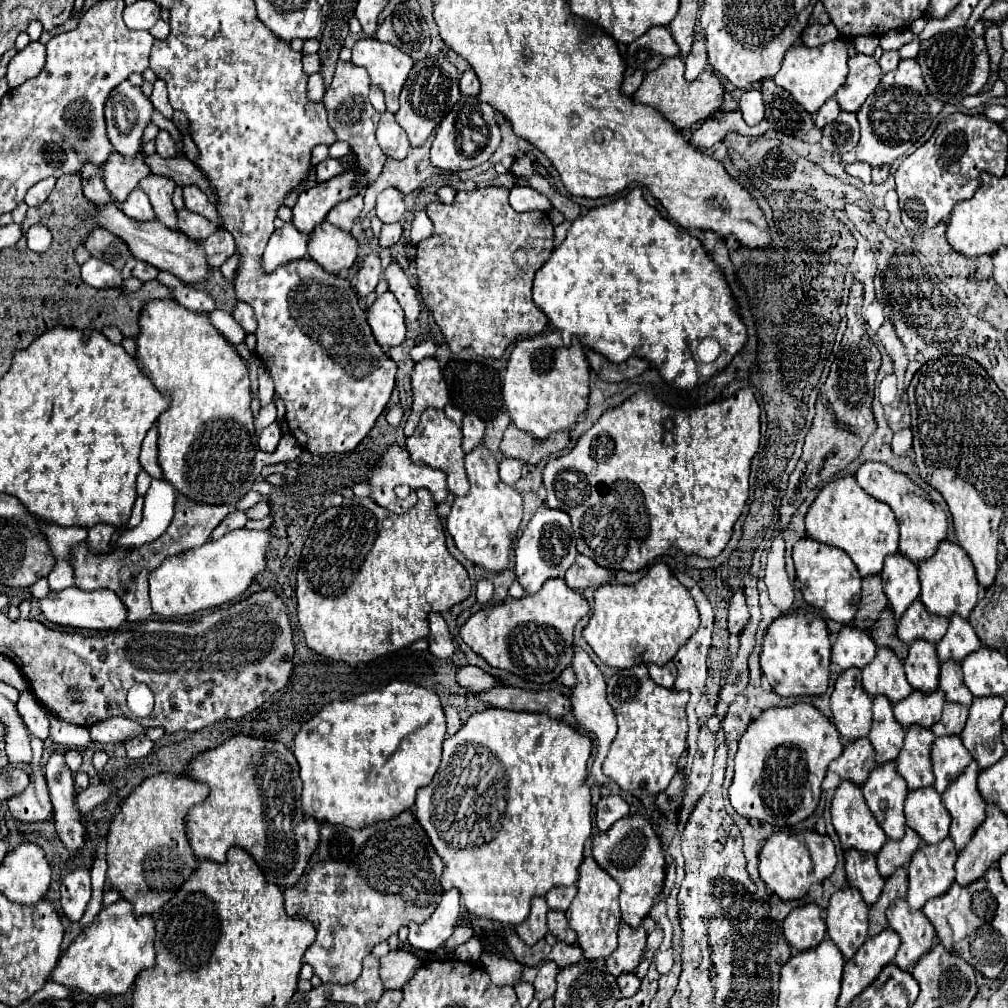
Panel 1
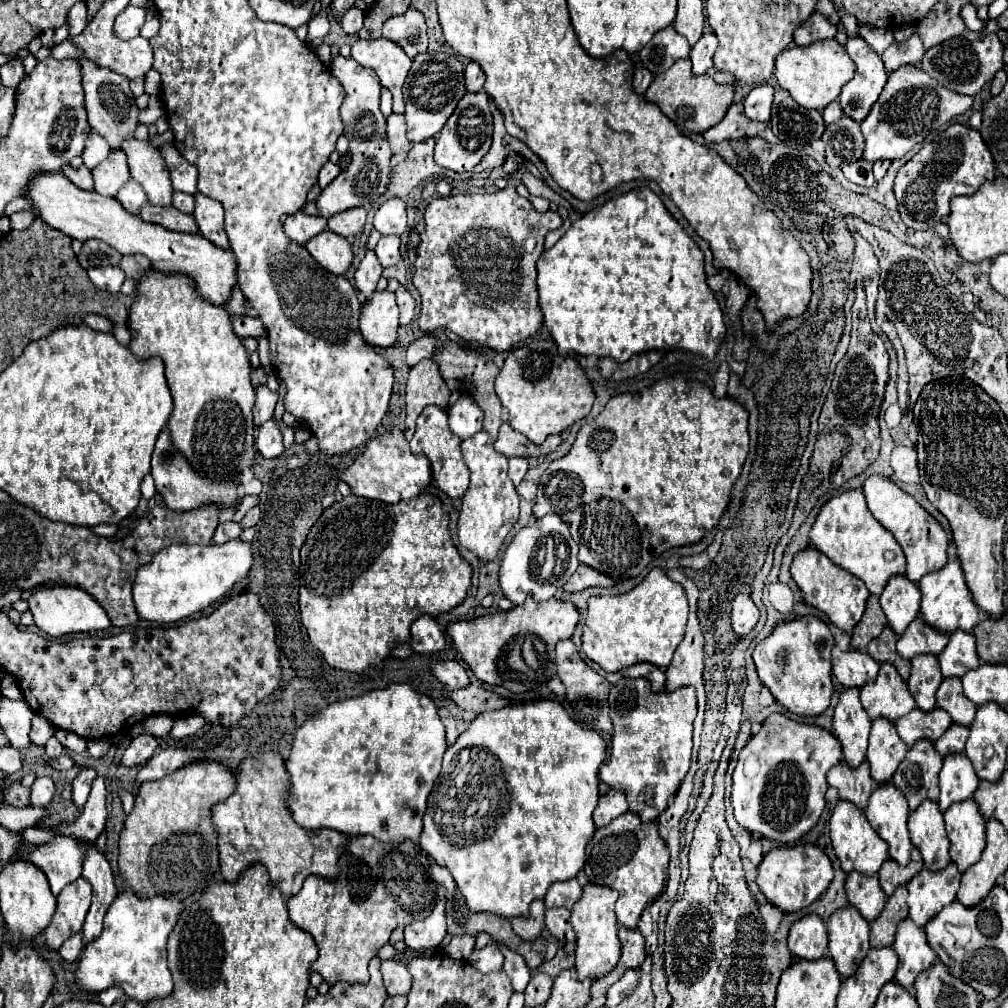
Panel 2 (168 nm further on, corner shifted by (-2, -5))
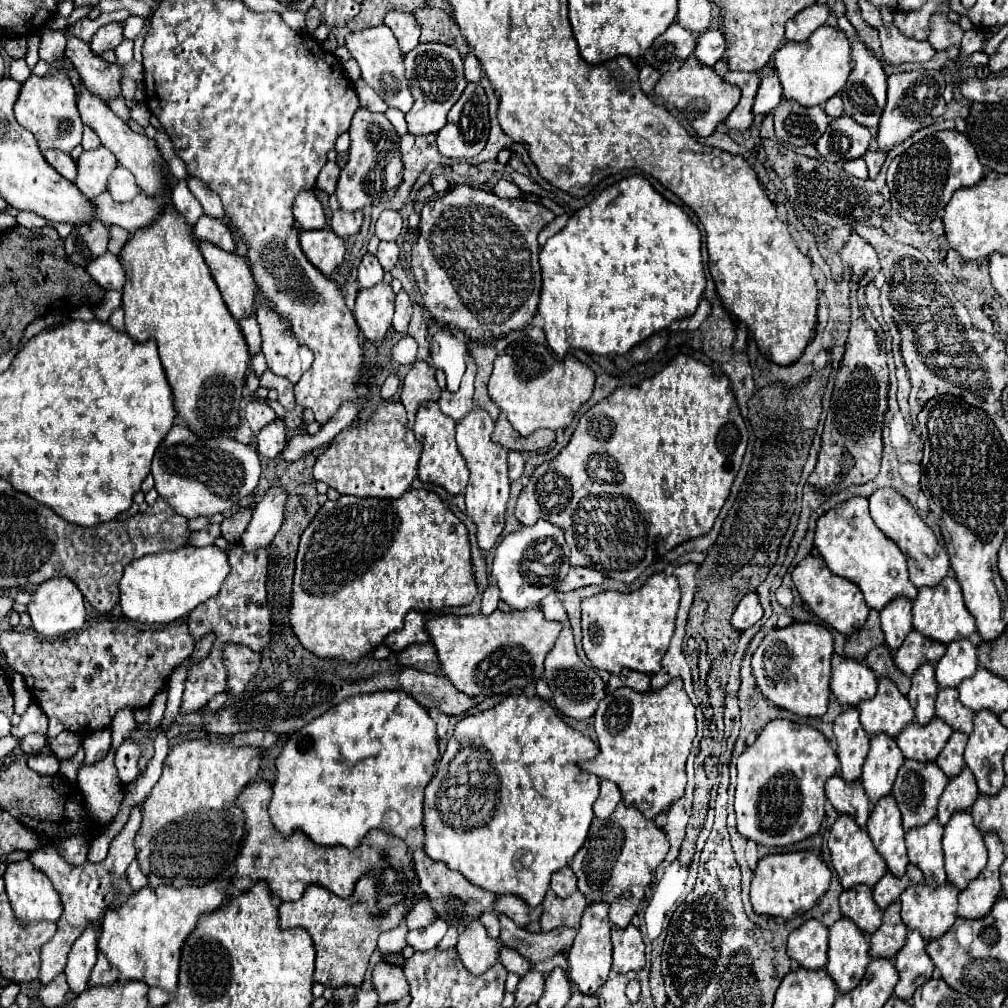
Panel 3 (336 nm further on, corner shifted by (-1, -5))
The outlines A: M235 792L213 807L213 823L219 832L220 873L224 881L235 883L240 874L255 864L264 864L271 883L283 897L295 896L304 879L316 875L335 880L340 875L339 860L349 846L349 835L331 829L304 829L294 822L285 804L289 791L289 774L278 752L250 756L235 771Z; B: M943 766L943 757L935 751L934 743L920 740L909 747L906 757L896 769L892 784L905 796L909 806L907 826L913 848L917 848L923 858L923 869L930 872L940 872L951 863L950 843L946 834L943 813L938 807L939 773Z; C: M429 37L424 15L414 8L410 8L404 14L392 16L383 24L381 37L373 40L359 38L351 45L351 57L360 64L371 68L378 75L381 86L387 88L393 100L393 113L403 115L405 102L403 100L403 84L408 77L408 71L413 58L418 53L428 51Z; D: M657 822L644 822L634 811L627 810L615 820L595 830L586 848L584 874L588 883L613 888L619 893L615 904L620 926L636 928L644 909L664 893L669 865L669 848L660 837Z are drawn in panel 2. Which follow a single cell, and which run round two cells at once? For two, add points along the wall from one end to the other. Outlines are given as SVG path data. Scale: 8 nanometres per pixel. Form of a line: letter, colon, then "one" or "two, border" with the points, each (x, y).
A: one
B: two, border (936, 802), (926, 799), (909, 813)
C: two, border (381, 37), (394, 41), (412, 59)
D: one

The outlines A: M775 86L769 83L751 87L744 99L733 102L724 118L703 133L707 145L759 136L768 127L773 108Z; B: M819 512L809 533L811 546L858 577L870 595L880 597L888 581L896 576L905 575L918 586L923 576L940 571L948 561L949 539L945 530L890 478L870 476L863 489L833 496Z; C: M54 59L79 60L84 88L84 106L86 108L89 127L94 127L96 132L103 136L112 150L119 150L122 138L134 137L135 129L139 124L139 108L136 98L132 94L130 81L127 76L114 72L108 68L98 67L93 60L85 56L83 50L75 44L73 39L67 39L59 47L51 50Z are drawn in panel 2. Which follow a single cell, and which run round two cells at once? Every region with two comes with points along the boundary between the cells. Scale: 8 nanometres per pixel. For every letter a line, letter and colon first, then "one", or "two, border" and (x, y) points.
A: two, border (743, 100), (742, 106), (745, 115), (752, 119), (764, 121), (767, 124)
B: two, border (863, 489), (867, 508), (873, 517), (891, 534), (903, 552), (906, 561), (905, 574)
C: one

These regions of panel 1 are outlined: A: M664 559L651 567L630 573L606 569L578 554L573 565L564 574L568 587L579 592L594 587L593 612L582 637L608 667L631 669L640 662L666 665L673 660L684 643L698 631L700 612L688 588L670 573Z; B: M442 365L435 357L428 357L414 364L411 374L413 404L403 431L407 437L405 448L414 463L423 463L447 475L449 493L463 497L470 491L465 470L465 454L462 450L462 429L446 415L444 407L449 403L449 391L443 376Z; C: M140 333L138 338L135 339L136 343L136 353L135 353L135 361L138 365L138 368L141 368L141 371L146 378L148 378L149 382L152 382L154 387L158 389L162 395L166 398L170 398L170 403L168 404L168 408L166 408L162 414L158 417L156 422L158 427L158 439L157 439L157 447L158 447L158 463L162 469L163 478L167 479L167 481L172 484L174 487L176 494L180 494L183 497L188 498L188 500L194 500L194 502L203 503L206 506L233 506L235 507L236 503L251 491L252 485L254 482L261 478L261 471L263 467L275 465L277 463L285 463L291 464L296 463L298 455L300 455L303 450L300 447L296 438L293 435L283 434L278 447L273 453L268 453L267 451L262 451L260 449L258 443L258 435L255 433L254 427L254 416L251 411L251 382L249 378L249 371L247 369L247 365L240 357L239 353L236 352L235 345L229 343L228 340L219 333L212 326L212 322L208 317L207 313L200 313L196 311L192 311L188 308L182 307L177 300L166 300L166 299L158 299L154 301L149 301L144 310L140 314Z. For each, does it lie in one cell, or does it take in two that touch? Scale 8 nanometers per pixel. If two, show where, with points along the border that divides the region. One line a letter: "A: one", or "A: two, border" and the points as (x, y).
A: two, border (647, 569), (640, 580), (631, 584), (614, 581), (602, 584), (596, 588)
B: two, border (443, 410), (433, 407), (428, 408), (420, 416), (413, 433), (407, 438)
C: one

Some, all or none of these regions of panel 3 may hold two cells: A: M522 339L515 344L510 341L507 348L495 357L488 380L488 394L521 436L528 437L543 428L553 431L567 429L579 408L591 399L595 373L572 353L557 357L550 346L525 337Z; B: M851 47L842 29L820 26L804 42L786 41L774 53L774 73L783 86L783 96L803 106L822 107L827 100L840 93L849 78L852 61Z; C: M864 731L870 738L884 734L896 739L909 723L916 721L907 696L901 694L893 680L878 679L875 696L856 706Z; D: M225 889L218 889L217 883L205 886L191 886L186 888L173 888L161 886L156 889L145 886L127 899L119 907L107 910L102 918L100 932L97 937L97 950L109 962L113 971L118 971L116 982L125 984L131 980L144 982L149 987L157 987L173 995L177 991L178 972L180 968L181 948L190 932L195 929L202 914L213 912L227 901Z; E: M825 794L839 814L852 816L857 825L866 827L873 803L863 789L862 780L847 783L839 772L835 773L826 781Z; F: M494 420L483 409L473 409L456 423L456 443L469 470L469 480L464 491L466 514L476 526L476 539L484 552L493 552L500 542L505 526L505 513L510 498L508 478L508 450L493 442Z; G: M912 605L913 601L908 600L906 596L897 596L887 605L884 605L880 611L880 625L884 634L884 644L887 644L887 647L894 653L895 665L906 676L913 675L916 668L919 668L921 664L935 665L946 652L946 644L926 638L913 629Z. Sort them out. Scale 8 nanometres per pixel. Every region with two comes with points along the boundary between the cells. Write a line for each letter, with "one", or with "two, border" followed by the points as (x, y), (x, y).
A: one
B: one
C: one
D: one
E: one
F: one
G: two, border (913, 630), (903, 641), (892, 651)

